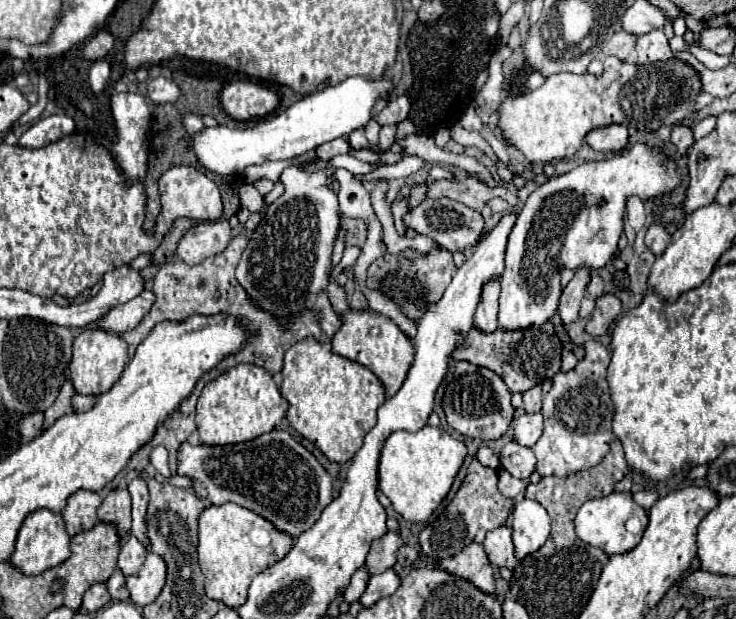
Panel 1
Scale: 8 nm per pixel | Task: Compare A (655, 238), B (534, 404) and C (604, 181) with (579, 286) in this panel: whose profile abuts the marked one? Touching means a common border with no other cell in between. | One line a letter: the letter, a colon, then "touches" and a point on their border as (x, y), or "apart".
A: apart
B: apart
C: touches (558, 302)

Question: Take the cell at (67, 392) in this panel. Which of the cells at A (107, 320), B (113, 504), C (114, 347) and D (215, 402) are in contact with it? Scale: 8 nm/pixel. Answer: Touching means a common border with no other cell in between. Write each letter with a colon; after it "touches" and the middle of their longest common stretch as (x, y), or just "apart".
A: apart
B: apart
C: touches (72, 384)
D: apart

